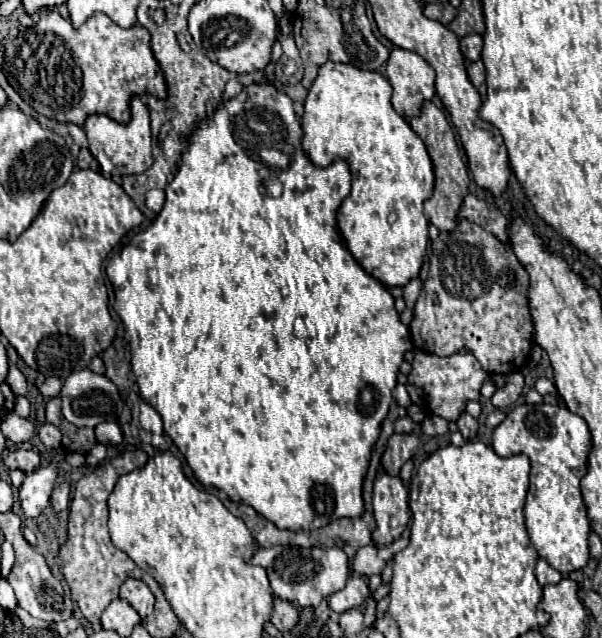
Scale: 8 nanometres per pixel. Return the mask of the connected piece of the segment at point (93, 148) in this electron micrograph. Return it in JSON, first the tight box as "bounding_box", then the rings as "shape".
{"bounding_box":[84,96,152,174],"shape":[[[134,96],[132,118],[128,124],[118,124],[108,116],[88,116],[84,122],[84,132],[88,136],[88,148],[92,156],[98,160],[104,174],[142,174],[152,166],[152,136],[150,136],[150,116],[148,108],[140,96]]]}

